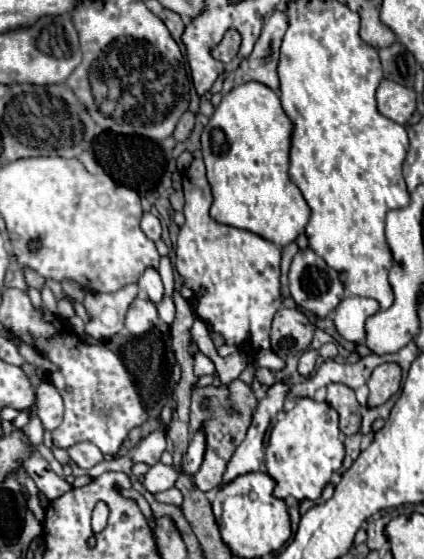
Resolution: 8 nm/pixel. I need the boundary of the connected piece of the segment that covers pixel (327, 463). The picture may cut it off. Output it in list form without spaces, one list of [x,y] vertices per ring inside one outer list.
[[[303,398],[295,408],[283,412],[273,426],[269,444],[265,448],[267,472],[277,482],[275,496],[283,500],[289,496],[297,500],[317,500],[331,474],[339,470],[343,462],[345,446],[340,436],[339,414],[327,402]]]

